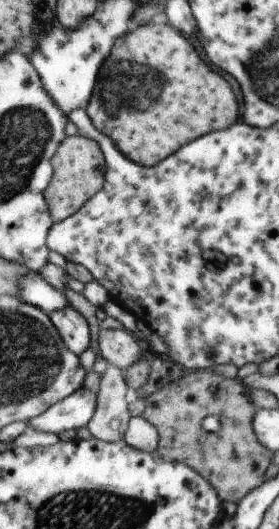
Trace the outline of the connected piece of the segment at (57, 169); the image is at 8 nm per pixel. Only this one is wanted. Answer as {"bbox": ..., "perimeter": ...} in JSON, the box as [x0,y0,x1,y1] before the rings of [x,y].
{"bbox":[44,134,107,223],"perimeter":[[[78,134],[67,136],[52,159],[54,178],[44,192],[55,223],[76,214],[97,192],[102,190],[107,173],[105,153],[97,140]]]}

